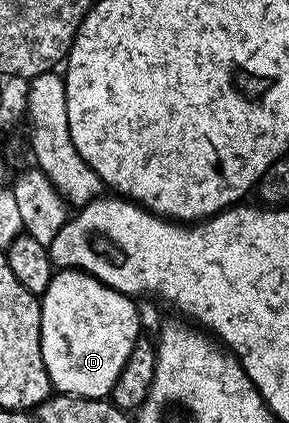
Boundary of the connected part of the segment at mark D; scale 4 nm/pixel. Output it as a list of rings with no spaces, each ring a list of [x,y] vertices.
[[[60,269],[53,274],[40,299],[40,344],[48,379],[59,394],[87,399],[111,396],[114,381],[118,381],[118,373],[122,373],[122,365],[126,365],[126,357],[130,357],[130,349],[134,349],[136,340],[142,335],[140,315],[132,303],[135,303],[133,296],[107,287],[84,271]]]

